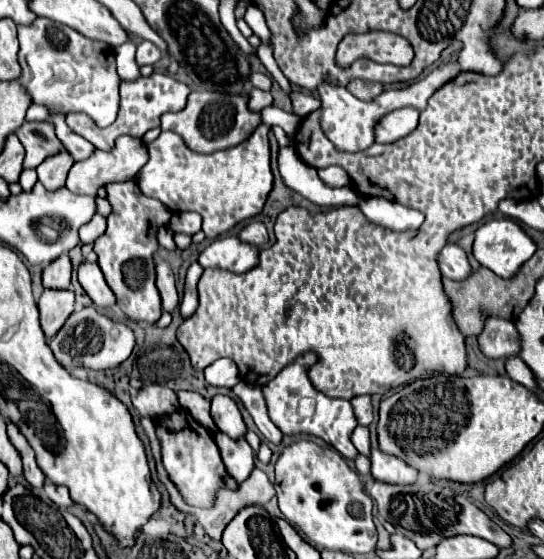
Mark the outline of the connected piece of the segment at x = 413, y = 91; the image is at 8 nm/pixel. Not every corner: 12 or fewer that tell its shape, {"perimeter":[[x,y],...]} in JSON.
{"perimeter":[[434,69],[404,89],[362,101],[348,89],[320,89],[320,127],[342,153],[374,143],[372,127],[394,109],[426,101],[460,73]]}

